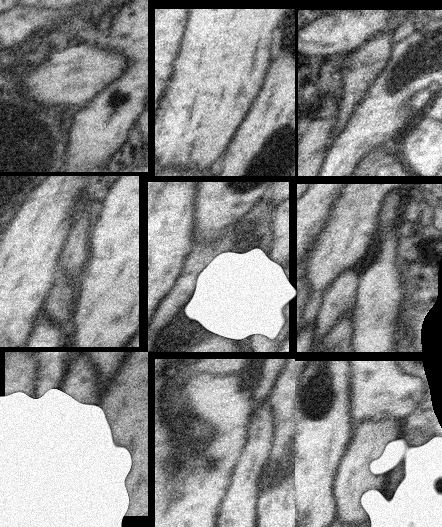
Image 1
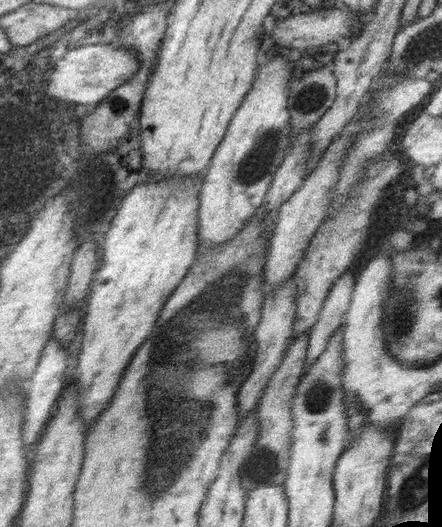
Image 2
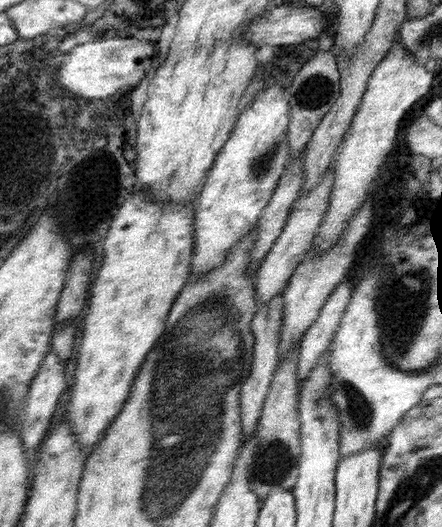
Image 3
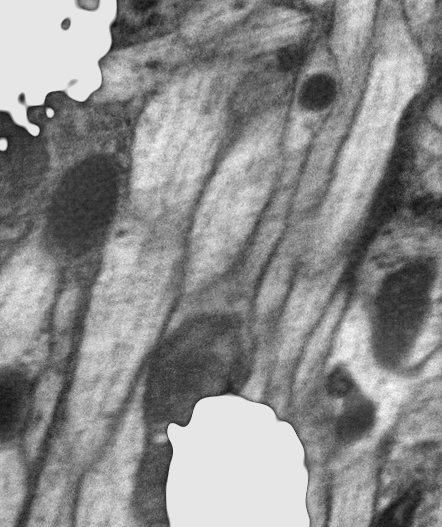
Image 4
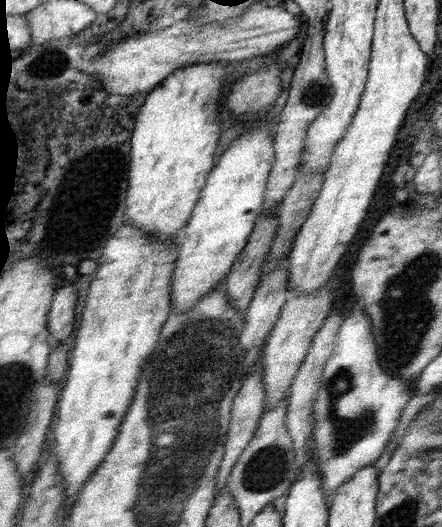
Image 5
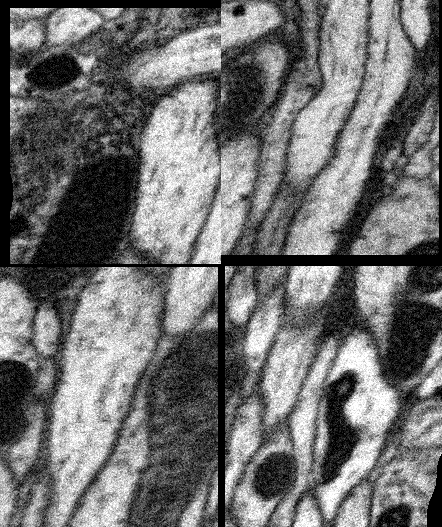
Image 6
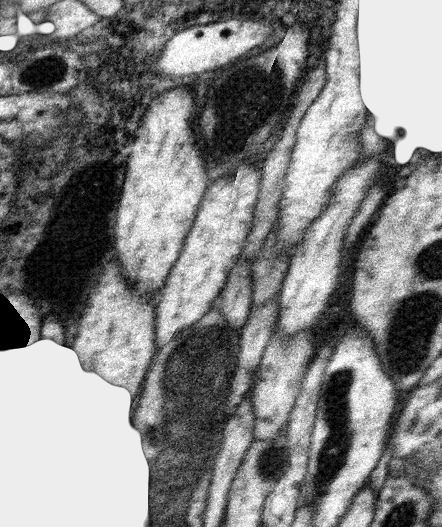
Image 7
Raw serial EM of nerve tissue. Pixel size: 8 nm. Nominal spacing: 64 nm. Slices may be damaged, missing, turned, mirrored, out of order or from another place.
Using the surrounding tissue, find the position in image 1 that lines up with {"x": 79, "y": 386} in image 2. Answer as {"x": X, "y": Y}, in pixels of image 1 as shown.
{"x": 84, "y": 373}

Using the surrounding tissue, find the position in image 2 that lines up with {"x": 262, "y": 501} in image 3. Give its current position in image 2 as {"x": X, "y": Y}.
{"x": 247, "y": 503}

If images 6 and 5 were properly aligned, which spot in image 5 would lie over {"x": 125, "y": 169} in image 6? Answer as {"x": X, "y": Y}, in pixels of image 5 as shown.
{"x": 116, "y": 162}

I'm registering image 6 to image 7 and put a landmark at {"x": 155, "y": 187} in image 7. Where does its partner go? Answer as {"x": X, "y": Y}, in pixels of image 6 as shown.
{"x": 170, "y": 186}

